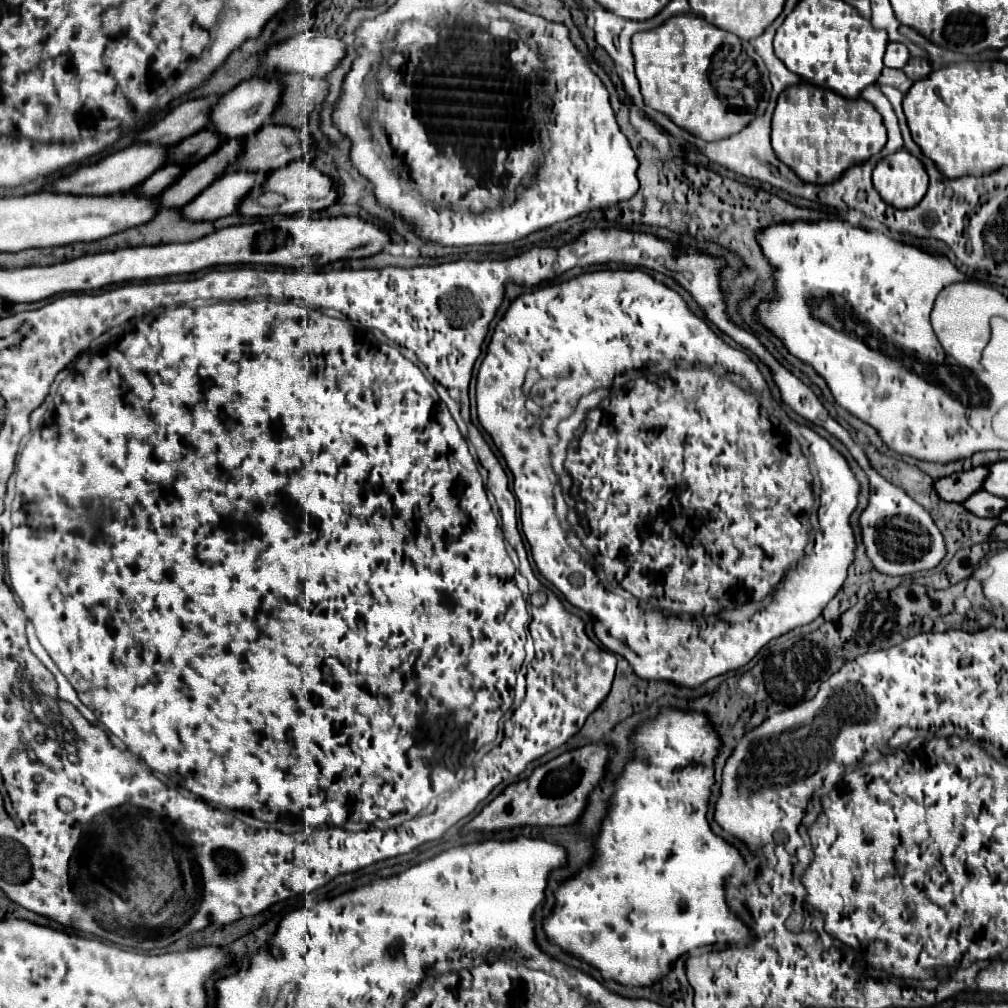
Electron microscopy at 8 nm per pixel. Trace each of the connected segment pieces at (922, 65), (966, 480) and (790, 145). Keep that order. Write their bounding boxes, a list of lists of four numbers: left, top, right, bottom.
[[904,57,930,81],[934,467,988,501],[772,83,886,183]]

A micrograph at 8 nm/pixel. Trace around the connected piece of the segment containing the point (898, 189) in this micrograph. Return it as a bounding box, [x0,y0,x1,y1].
[874,149,928,209]

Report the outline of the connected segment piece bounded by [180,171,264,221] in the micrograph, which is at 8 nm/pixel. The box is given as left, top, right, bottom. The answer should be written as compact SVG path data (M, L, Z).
M244 171L218 177L210 187L182 207L182 217L188 221L214 221L236 211L240 195L246 195L264 175L244 175Z

